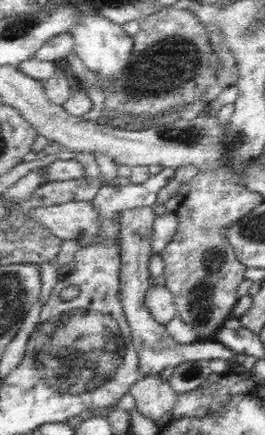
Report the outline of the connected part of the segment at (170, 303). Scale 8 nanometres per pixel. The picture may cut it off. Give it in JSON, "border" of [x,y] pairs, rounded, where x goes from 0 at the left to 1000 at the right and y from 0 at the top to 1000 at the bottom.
{"border":[[[608,644],[555,657],[540,676],[540,701],[570,726],[611,747],[626,747],[664,722],[657,676],[626,662]]]}

